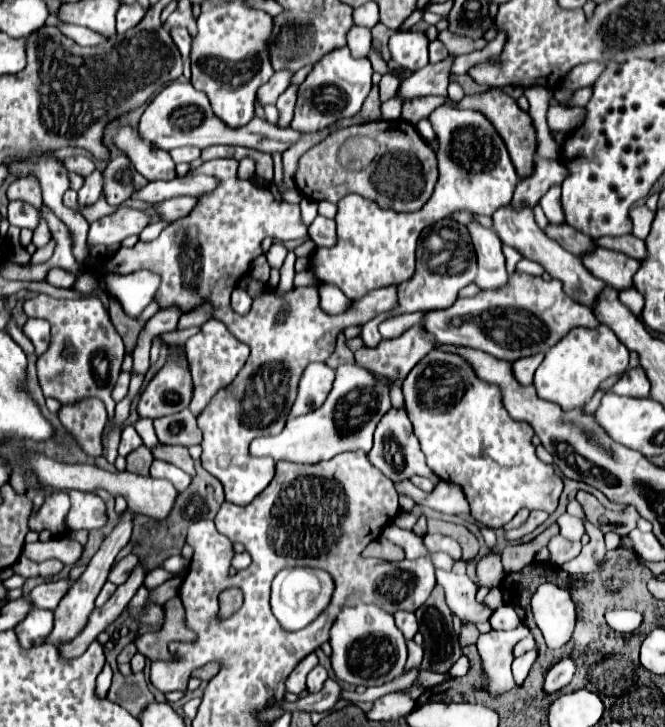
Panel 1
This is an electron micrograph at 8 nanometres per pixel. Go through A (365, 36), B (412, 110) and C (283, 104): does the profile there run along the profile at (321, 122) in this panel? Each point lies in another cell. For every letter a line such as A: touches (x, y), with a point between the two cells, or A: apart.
A: touches (354, 54)
B: apart
C: touches (295, 104)

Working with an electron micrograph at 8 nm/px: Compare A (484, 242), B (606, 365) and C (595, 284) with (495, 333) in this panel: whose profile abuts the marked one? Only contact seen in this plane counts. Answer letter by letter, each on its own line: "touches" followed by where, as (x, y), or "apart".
A: touches (499, 288)
B: touches (569, 331)
C: touches (568, 295)

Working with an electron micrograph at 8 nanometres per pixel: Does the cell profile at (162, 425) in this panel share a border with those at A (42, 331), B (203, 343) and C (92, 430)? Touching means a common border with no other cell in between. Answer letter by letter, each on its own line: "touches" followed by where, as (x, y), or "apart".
A: apart
B: touches (191, 412)
C: apart

